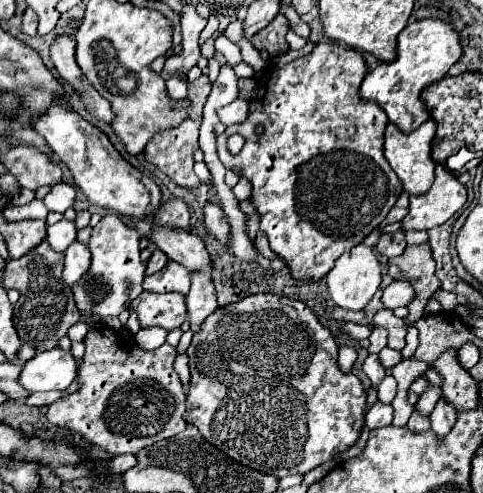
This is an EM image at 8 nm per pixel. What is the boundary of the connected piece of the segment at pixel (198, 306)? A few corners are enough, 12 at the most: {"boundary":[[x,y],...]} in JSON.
{"boundary":[[209,269],[191,273],[187,317],[197,333],[217,309]]}

